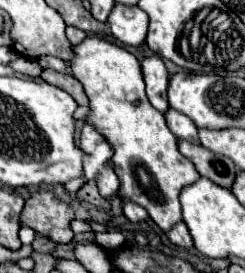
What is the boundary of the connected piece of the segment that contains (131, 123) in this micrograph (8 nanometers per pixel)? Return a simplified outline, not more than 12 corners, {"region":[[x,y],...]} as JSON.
{"region":[[98,36],[68,70],[114,150],[118,196],[160,230],[196,182],[134,54]]}

